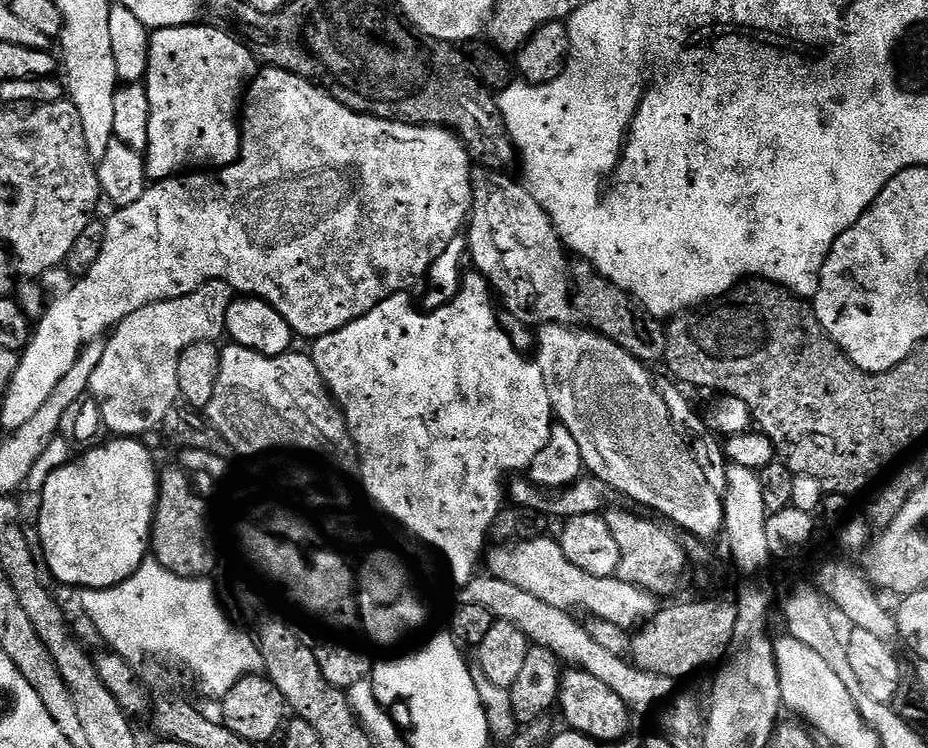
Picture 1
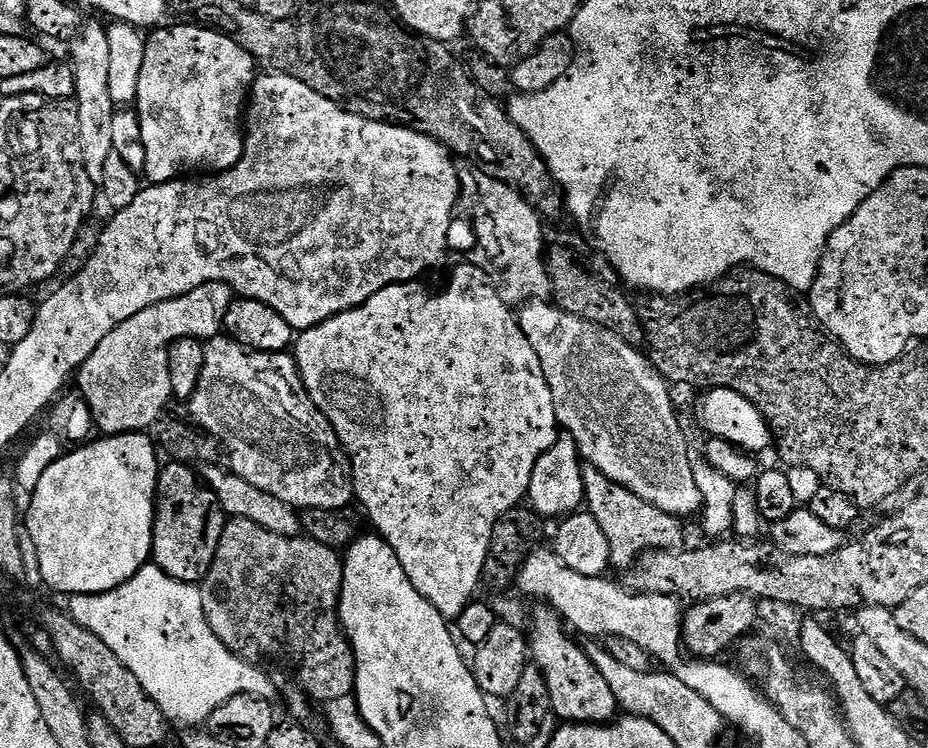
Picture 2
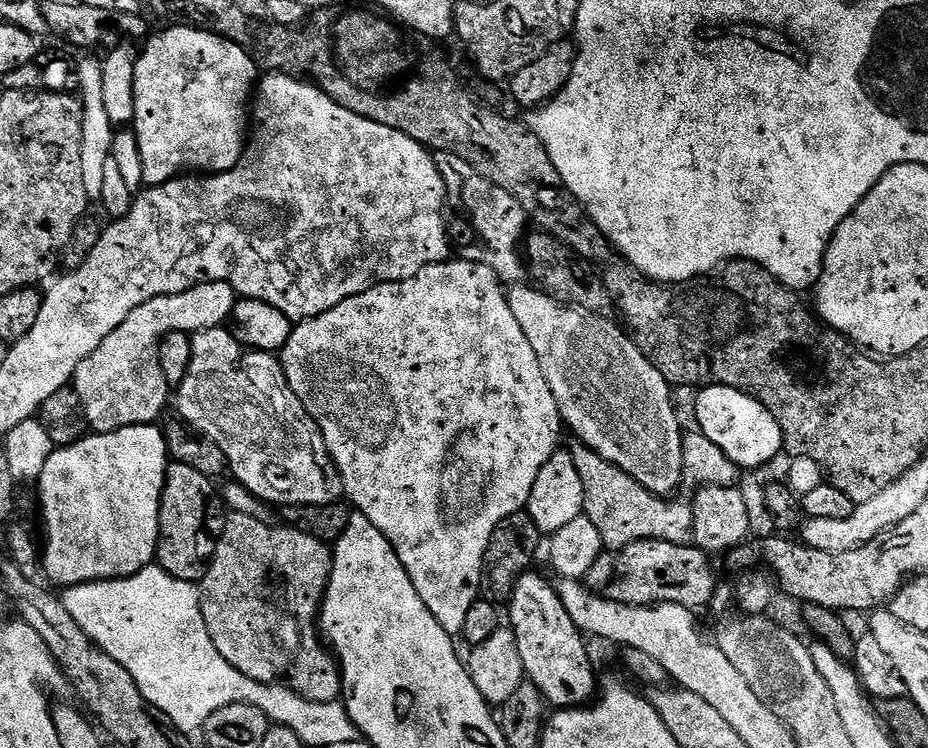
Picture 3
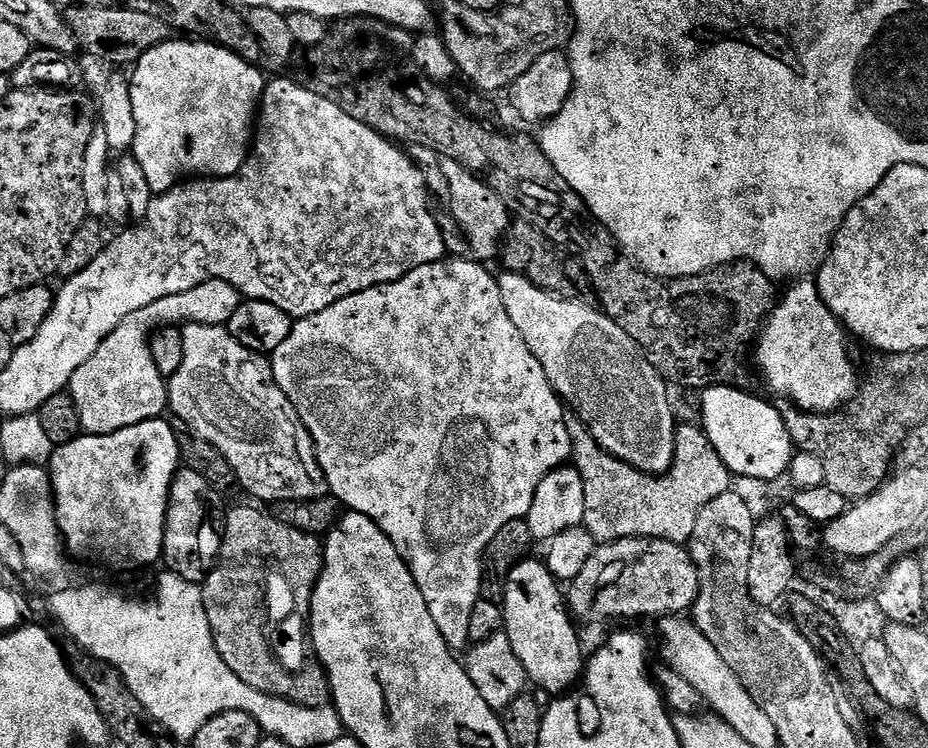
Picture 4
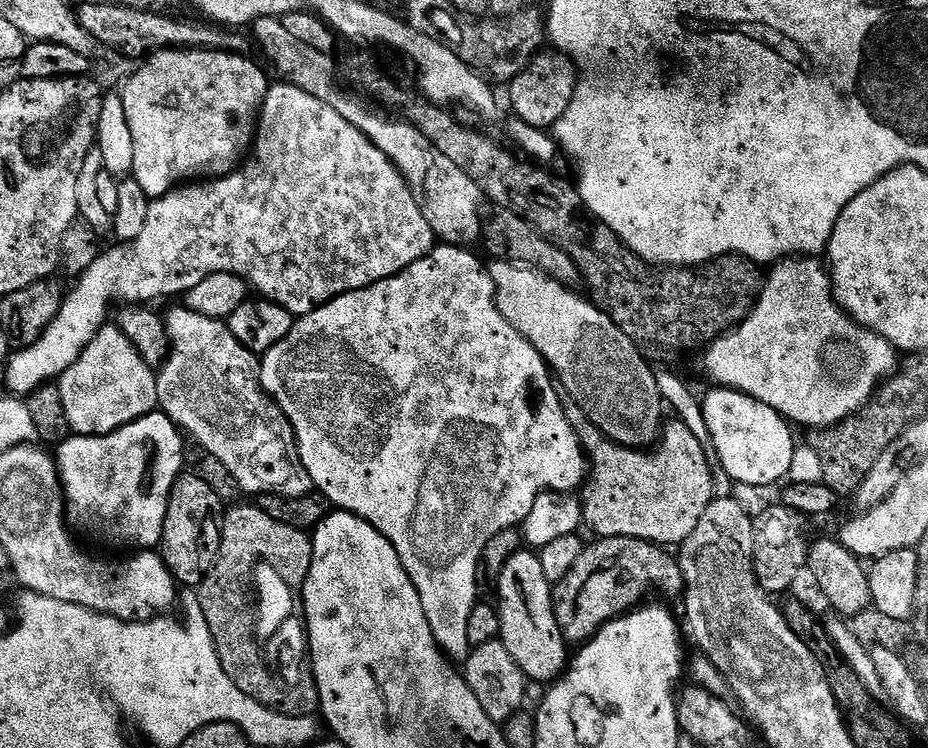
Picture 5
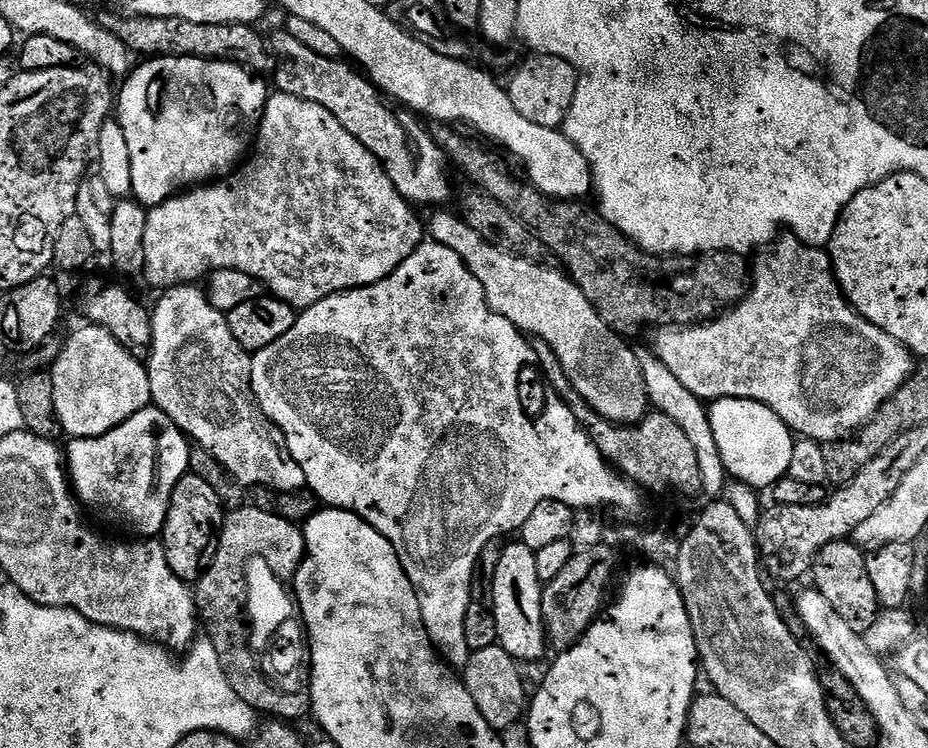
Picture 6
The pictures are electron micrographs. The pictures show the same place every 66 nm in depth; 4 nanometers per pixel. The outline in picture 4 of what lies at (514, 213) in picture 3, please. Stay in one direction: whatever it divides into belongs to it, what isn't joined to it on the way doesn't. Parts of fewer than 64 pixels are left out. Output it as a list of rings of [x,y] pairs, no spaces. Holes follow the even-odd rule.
[[[444,160],[441,165],[440,176],[448,180],[448,204],[452,207],[452,216],[468,239],[468,246],[473,252],[471,255],[480,262],[489,262],[488,260],[494,259],[495,256],[497,259],[502,241],[510,227],[508,207],[491,186],[458,162]]]

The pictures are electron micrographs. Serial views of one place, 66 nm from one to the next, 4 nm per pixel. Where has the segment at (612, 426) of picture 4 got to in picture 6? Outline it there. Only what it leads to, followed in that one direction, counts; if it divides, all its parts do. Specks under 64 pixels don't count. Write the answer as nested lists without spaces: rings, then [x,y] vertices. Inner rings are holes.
[[[436,210],[430,224],[430,236],[433,241],[458,254],[462,262],[482,282],[488,304],[499,316],[510,321],[515,328],[525,334],[531,334],[536,340],[544,340],[560,360],[566,378],[572,384],[572,389],[589,405],[600,417],[606,418],[612,424],[627,426],[637,424],[650,411],[648,395],[646,394],[645,379],[642,378],[641,364],[636,350],[632,350],[619,333],[612,330],[608,323],[596,312],[596,307],[589,302],[586,294],[563,271],[555,272],[547,268],[547,263],[525,260],[511,250],[505,250],[501,245],[486,242],[478,230],[472,228],[467,219],[459,220],[448,210]]]

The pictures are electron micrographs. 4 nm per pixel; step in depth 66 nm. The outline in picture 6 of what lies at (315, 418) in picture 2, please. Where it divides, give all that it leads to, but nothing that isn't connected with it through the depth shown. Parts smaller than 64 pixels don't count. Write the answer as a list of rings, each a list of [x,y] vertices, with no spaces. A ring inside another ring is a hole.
[[[195,283],[177,284],[175,288],[167,289],[167,291],[165,291],[163,293],[163,295],[161,295],[164,297],[162,297],[161,300],[157,302],[156,308],[154,306],[151,309],[152,326],[153,326],[153,340],[152,340],[152,349],[151,349],[151,352],[147,358],[147,361],[146,361],[146,367],[148,369],[148,377],[150,378],[150,394],[152,395],[152,404],[155,405],[155,407],[161,408],[161,410],[163,410],[163,412],[165,412],[167,414],[167,416],[169,416],[170,419],[172,419],[174,421],[177,424],[177,426],[180,428],[181,432],[183,432],[184,435],[188,437],[189,441],[195,442],[197,445],[199,445],[199,447],[205,448],[207,450],[207,452],[209,452],[211,454],[211,456],[213,456],[214,458],[218,458],[218,462],[222,462],[222,466],[226,469],[226,471],[229,472],[230,475],[239,482],[239,484],[243,484],[245,489],[251,490],[251,489],[257,487],[257,488],[271,488],[273,492],[289,492],[290,490],[298,490],[299,488],[305,487],[306,474],[302,474],[302,466],[298,466],[294,462],[289,462],[286,459],[286,456],[285,456],[286,461],[284,461],[283,444],[284,444],[285,433],[280,429],[279,426],[272,423],[271,420],[265,418],[262,415],[259,407],[256,407],[253,404],[254,397],[250,391],[250,369],[252,367],[252,356],[249,355],[249,353],[245,352],[244,347],[242,347],[242,345],[238,344],[236,342],[235,338],[232,337],[232,331],[230,329],[228,329],[228,317],[227,317],[227,315],[225,315],[225,313],[218,311],[218,309],[216,307],[214,307],[214,305],[212,304],[212,301],[209,300],[209,298],[208,298],[207,291],[205,291],[205,289],[203,287],[200,287],[200,288],[196,288],[196,287],[200,287],[200,286],[197,286]]]

